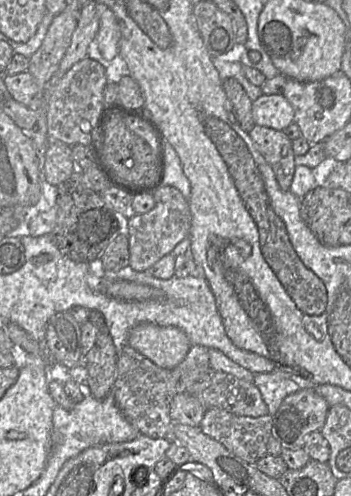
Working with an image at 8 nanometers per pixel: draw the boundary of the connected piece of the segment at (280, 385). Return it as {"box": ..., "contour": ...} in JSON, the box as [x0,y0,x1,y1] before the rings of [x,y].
{"box":[253,369,315,415],"contour":[[[277,369],[270,373],[255,373],[253,383],[260,390],[269,415],[275,414],[288,395],[301,388],[315,387],[307,379]]]}

